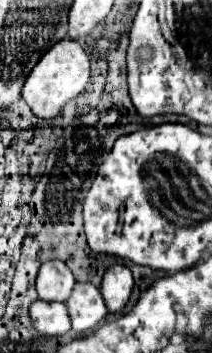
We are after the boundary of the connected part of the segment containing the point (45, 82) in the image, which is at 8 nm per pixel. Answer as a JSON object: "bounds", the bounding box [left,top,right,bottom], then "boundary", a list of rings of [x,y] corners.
{"bounds":[21,38,89,120],"boundary":[[[65,38],[53,44],[45,52],[45,56],[37,62],[35,70],[31,70],[21,90],[21,98],[27,102],[27,106],[35,116],[49,120],[55,118],[69,100],[77,98],[85,90],[87,82],[89,82],[89,56],[77,40]]]}

